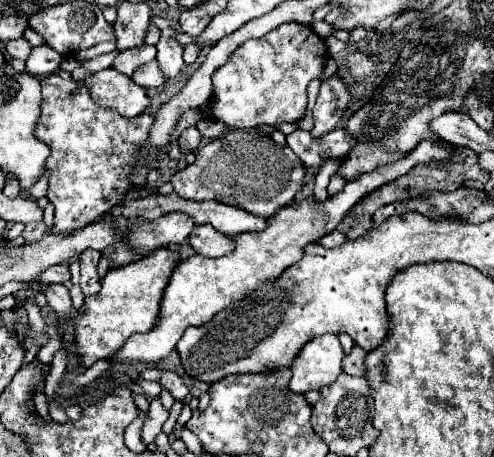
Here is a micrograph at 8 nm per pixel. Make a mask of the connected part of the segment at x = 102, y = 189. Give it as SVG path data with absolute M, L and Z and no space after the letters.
M58 73L42 77L40 85L42 113L34 137L50 147L50 157L46 159L44 169L50 173L46 197L56 207L56 223L52 231L72 233L96 221L124 199L132 187L130 173L134 171L140 153L146 157L144 165L154 169L163 148L148 143L154 115L142 113L134 119L126 119L114 113L114 109L94 105L82 81L62 79Z

